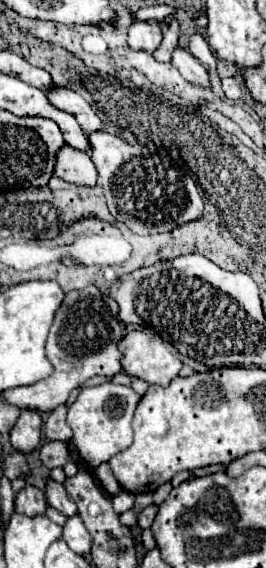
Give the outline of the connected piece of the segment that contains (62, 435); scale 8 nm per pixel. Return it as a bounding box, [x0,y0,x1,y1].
[45,405,73,441]

